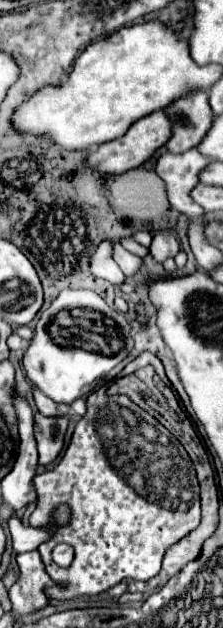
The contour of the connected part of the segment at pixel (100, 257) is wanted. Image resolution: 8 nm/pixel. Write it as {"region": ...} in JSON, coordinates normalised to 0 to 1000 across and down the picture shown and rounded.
{"region":[[[453,384],[444,387],[444,393],[426,396],[426,403],[399,412],[399,432],[444,444],[489,447],[498,454],[543,454],[552,451],[561,438],[534,428],[534,422],[507,416],[498,384]]]}

